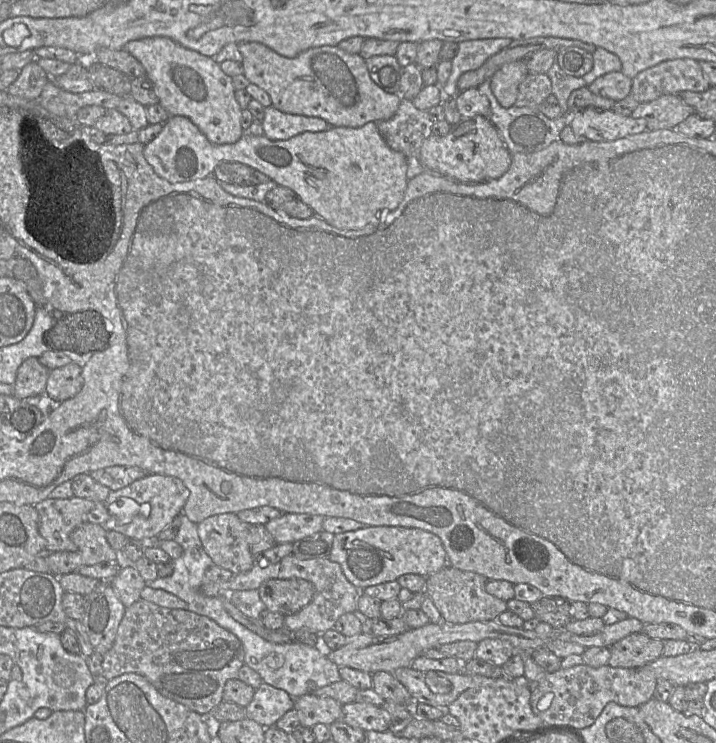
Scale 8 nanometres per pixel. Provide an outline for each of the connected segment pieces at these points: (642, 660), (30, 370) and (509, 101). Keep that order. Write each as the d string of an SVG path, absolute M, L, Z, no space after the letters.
M639 632L628 635L610 647L609 665L622 668L640 668L664 653L664 641Z
M30 357L22 362L13 384L13 396L25 399L30 396L45 394L45 387L50 370L43 366L38 358Z
M519 60L504 64L490 78L491 90L502 107L515 104L519 86L528 75L526 60Z

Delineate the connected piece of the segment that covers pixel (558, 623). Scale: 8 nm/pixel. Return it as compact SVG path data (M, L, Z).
M543 596L534 604L535 618L549 624L554 630L565 630L572 621L572 604L561 597Z

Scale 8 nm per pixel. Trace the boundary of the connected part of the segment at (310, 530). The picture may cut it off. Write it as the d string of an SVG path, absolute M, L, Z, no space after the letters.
M283 513L264 526L273 536L276 544L293 543L323 530L325 518L317 514Z

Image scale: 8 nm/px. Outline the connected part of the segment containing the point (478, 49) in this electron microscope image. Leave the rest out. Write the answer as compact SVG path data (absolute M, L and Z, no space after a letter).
M486 38L462 41L459 51L452 60L452 70L447 82L442 86L447 96L460 93L457 87L459 77L480 68L491 56L506 48L512 42L509 38Z

